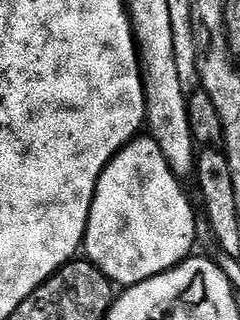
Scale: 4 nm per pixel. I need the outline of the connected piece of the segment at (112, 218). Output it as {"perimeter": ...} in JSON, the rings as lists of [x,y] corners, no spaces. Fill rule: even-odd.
{"perimeter":[[[139,135],[106,164],[94,192],[94,202],[88,215],[84,238],[84,257],[108,282],[115,281],[118,287],[139,285],[156,275],[175,269],[181,261],[195,252],[194,236],[198,233],[198,221],[194,209],[182,190],[183,183],[171,168],[166,152],[149,135]]]}

